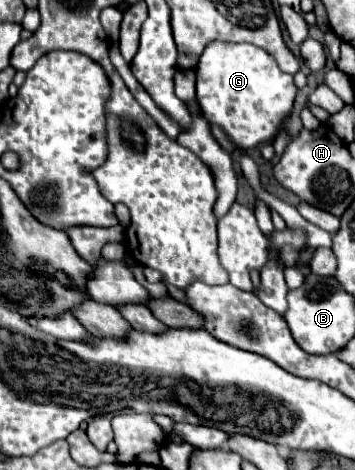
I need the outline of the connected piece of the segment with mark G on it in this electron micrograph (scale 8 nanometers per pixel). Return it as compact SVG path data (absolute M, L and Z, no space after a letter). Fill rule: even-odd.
M207 43L195 67L197 101L203 117L221 127L235 149L247 151L275 139L279 125L291 113L297 87L293 75L279 69L273 55L249 43Z

